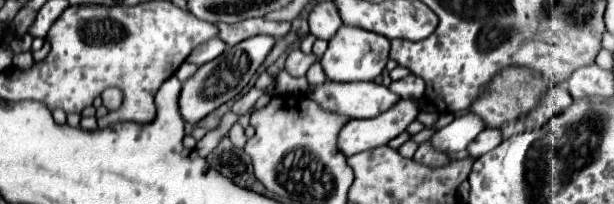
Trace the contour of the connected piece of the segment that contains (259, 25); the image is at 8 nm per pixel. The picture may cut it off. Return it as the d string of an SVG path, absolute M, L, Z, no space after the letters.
M248 18L248 20L236 22L236 24L218 24L218 28L220 28L220 38L228 46L232 46L232 44L238 44L256 34L270 34L276 38L284 38L290 32L292 24L266 20L266 18Z

